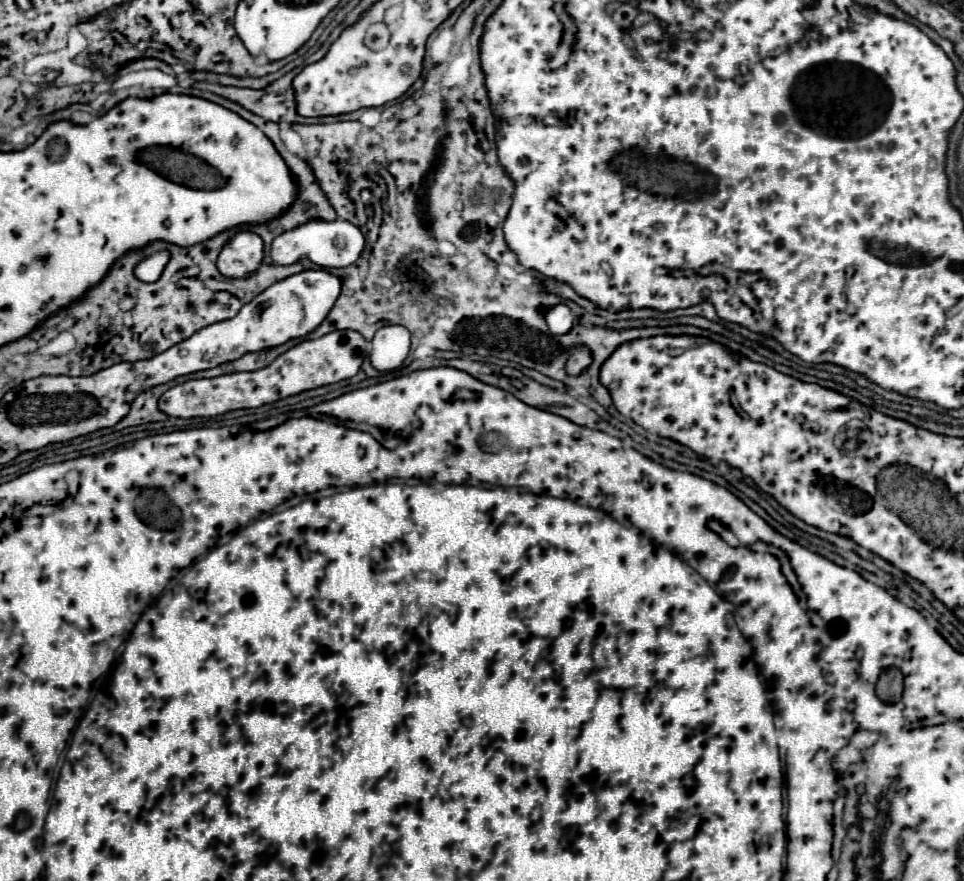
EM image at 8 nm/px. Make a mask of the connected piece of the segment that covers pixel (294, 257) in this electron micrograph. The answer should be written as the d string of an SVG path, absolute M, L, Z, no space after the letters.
M310 220L274 238L270 258L274 264L296 264L300 256L308 256L314 264L322 268L342 268L356 262L362 248L364 248L364 236L358 230L358 226L346 220L332 220L332 222Z

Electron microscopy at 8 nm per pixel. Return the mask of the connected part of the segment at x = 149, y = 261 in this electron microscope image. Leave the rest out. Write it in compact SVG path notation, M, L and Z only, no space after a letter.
M166 250L150 254L150 256L146 256L144 260L140 260L136 264L134 276L138 280L142 280L142 282L148 282L148 284L156 282L162 276L162 272L164 272L164 268L166 268L168 262L170 262L170 252L166 252Z

